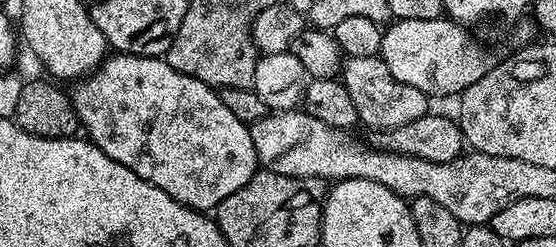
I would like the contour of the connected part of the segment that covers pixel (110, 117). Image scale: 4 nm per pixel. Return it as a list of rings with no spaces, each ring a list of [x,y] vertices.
[[[111,53],[103,60],[103,64],[97,70],[78,80],[74,87],[75,91],[72,90],[70,92],[71,103],[77,109],[79,125],[85,132],[86,138],[90,142],[95,143],[97,149],[104,151],[110,159],[125,165],[125,169],[133,169],[133,173],[137,173],[137,177],[149,181],[149,185],[157,185],[157,189],[169,193],[169,197],[173,197],[173,201],[177,201],[186,207],[192,207],[194,211],[214,212],[219,203],[225,201],[225,197],[229,197],[229,193],[237,193],[237,189],[241,189],[241,185],[248,183],[255,176],[256,171],[260,170],[257,149],[253,149],[253,137],[251,136],[250,126],[244,120],[238,119],[233,113],[229,113],[229,108],[220,101],[219,91],[216,88],[205,85],[188,75],[177,73],[177,69],[173,69],[167,64],[166,58],[154,55],[120,55]]]

